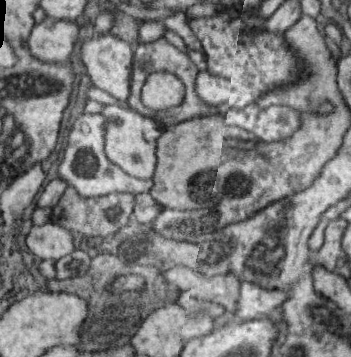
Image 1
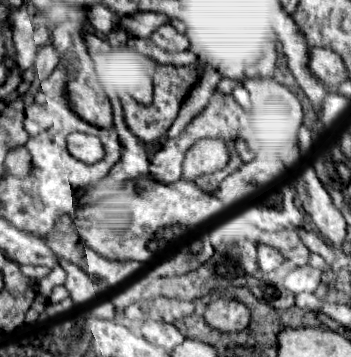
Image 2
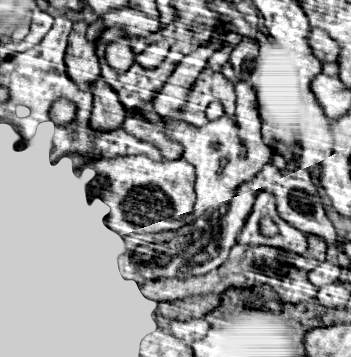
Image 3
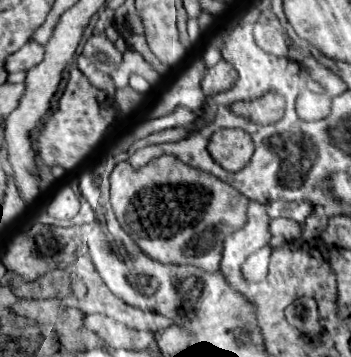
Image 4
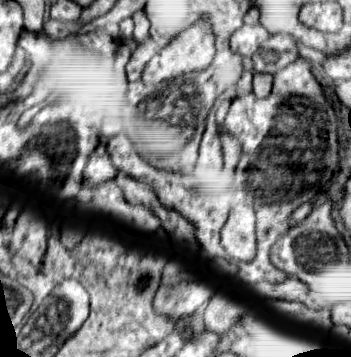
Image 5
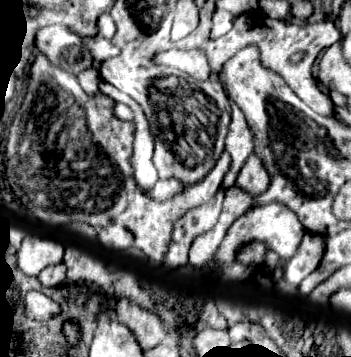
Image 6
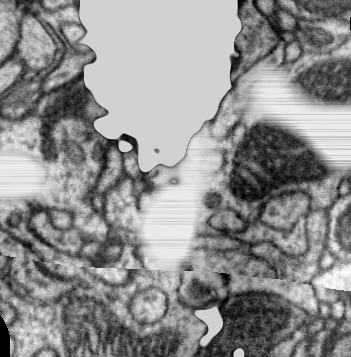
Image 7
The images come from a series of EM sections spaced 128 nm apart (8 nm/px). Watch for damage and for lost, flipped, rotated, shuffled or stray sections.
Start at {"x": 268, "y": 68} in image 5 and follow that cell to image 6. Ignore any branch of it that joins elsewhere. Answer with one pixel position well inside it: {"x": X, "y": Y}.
{"x": 66, "y": 50}

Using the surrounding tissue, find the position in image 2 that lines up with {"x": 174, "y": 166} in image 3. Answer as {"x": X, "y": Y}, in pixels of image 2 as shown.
{"x": 203, "y": 202}

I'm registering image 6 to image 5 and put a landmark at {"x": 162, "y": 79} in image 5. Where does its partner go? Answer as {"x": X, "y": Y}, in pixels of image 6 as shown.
{"x": 196, "y": 79}

